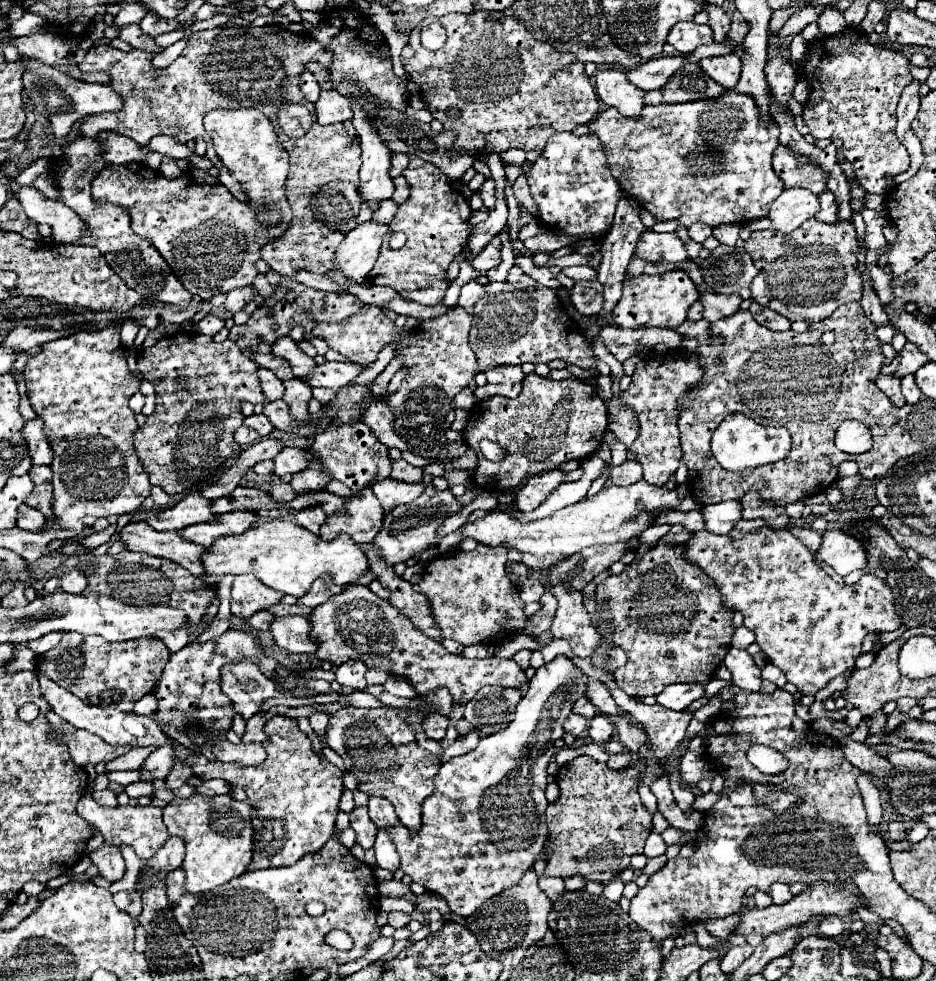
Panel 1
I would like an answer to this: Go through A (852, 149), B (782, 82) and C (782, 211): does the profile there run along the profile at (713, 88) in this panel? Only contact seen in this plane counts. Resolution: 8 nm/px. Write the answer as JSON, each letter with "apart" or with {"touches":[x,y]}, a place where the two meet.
{"A":"apart","B":"apart","C":"apart"}

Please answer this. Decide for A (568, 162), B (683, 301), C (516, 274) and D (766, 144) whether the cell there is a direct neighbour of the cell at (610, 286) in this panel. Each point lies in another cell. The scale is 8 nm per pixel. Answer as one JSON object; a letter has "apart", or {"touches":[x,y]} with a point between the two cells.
{"A":{"touches":[614,216]},"B":{"touches":[621,295]},"C":"apart","D":{"touches":[632,199]}}

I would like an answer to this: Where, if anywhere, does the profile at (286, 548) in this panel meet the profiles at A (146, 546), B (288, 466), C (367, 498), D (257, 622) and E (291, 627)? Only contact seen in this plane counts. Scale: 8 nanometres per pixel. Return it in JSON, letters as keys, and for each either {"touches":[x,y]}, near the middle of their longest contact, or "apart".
{"A":{"touches":[201,562]},"B":"apart","C":{"touches":[338,535]},"D":"apart","E":"apart"}

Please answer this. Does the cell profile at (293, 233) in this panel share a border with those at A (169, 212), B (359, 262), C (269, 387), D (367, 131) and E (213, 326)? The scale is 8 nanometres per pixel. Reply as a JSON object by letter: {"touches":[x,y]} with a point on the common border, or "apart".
{"A":{"touches":[272,241]},"B":{"touches":[336,250]},"C":"apart","D":{"touches":[361,161]},"E":"apart"}

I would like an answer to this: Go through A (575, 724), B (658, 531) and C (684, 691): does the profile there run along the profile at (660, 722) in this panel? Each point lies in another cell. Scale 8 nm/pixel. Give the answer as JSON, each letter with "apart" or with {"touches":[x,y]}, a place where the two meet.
{"A":"apart","B":"apart","C":{"touches":[669,709]}}

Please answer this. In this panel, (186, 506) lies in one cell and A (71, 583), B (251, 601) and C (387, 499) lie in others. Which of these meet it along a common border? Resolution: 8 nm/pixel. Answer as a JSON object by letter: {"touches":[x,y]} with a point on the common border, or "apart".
{"A":"apart","B":"apart","C":"apart"}

